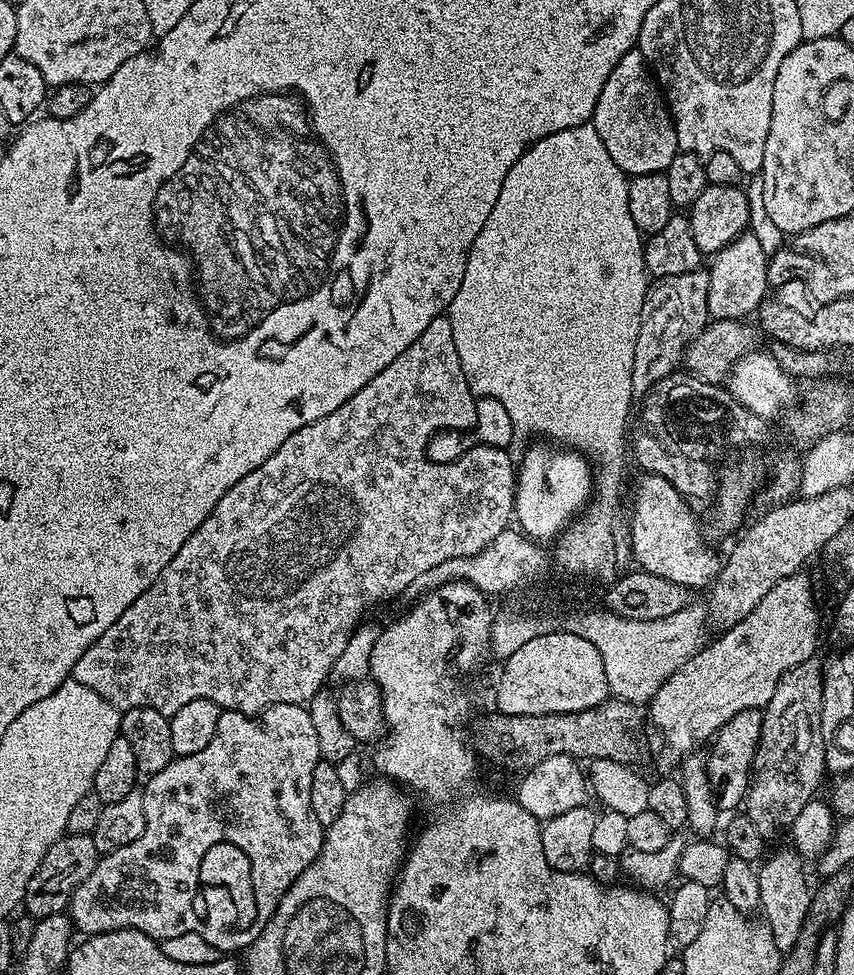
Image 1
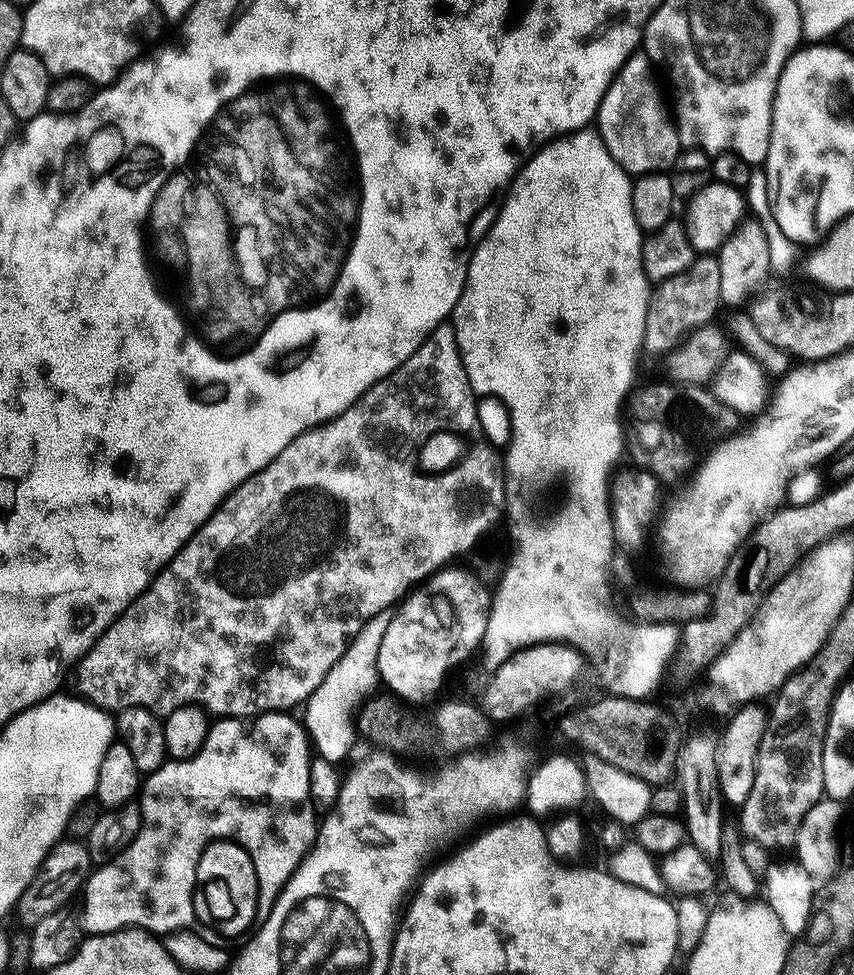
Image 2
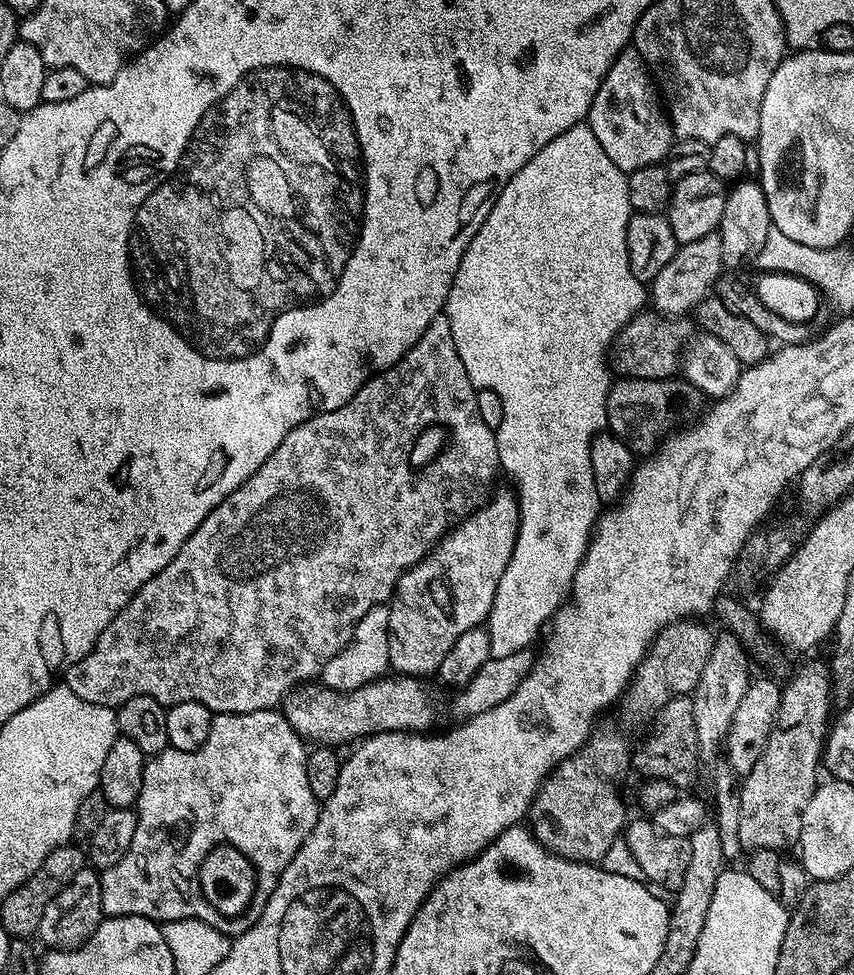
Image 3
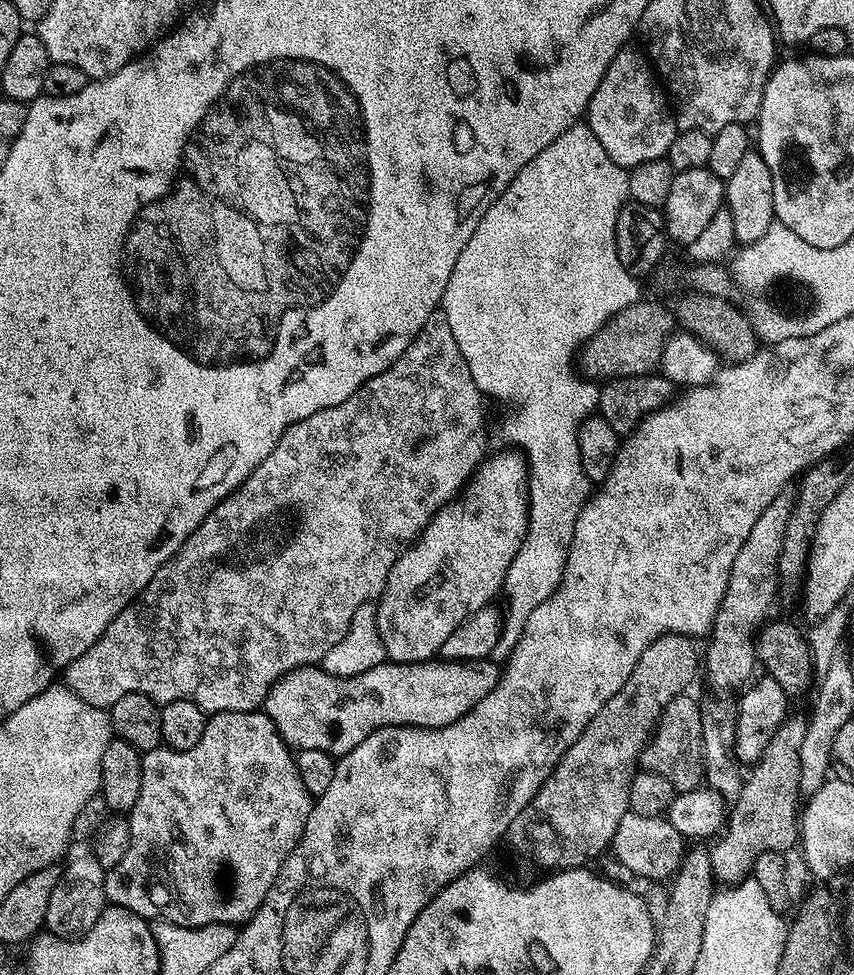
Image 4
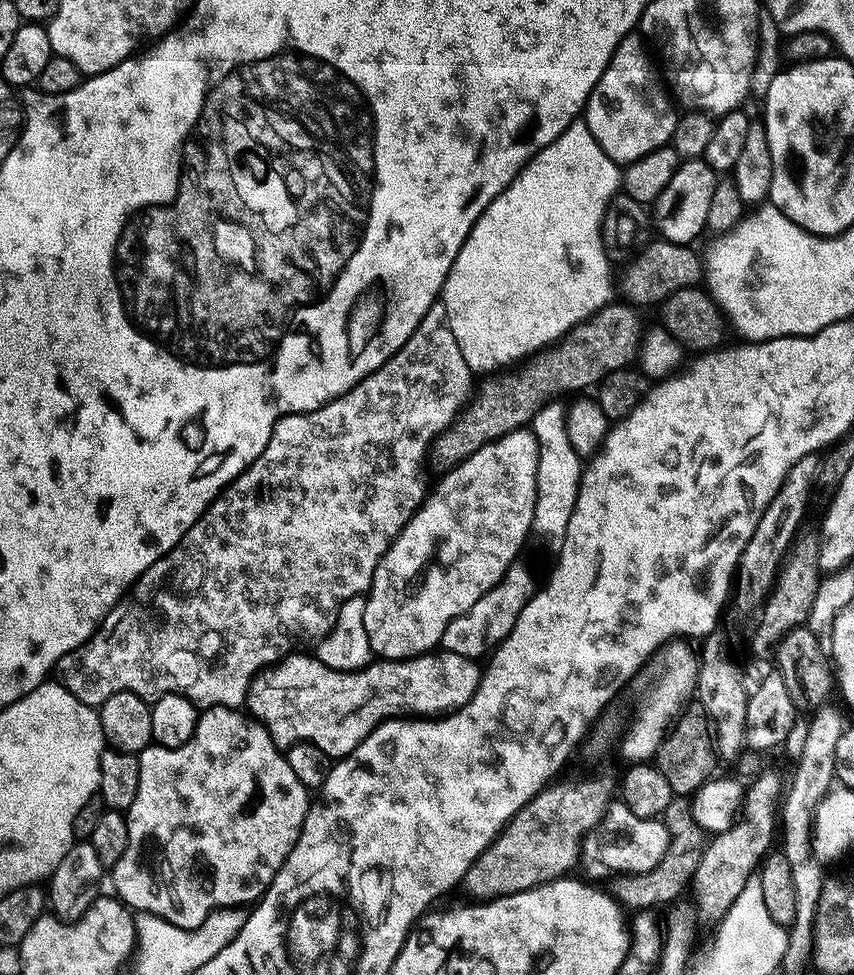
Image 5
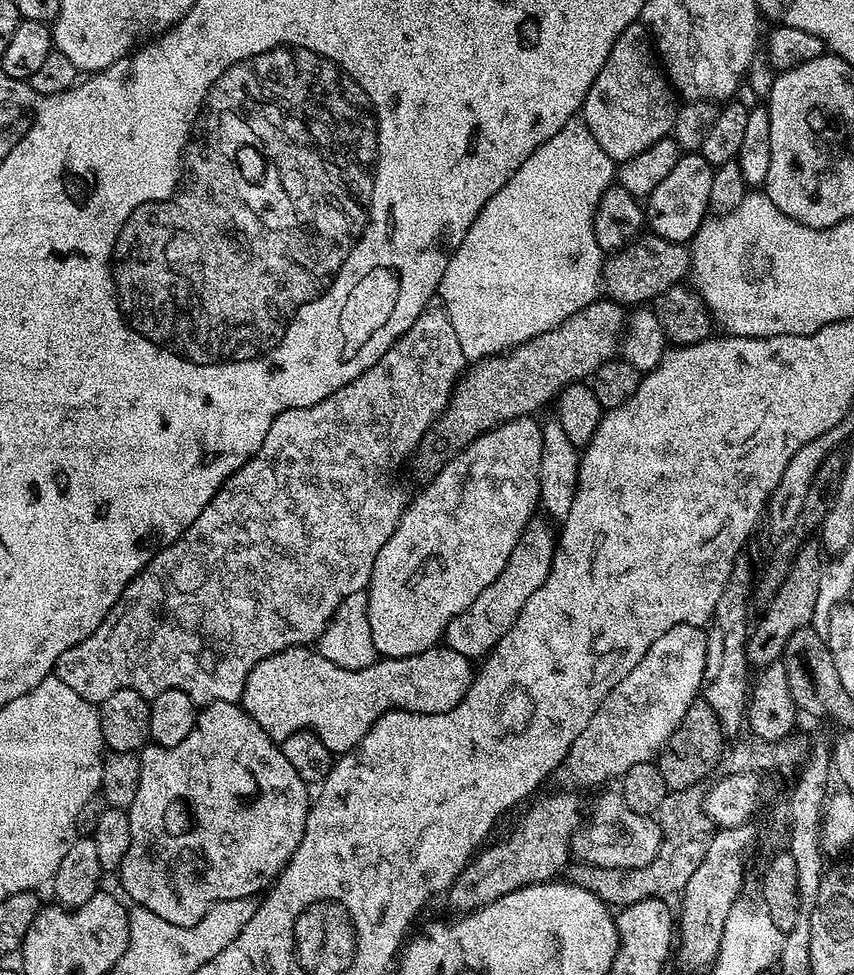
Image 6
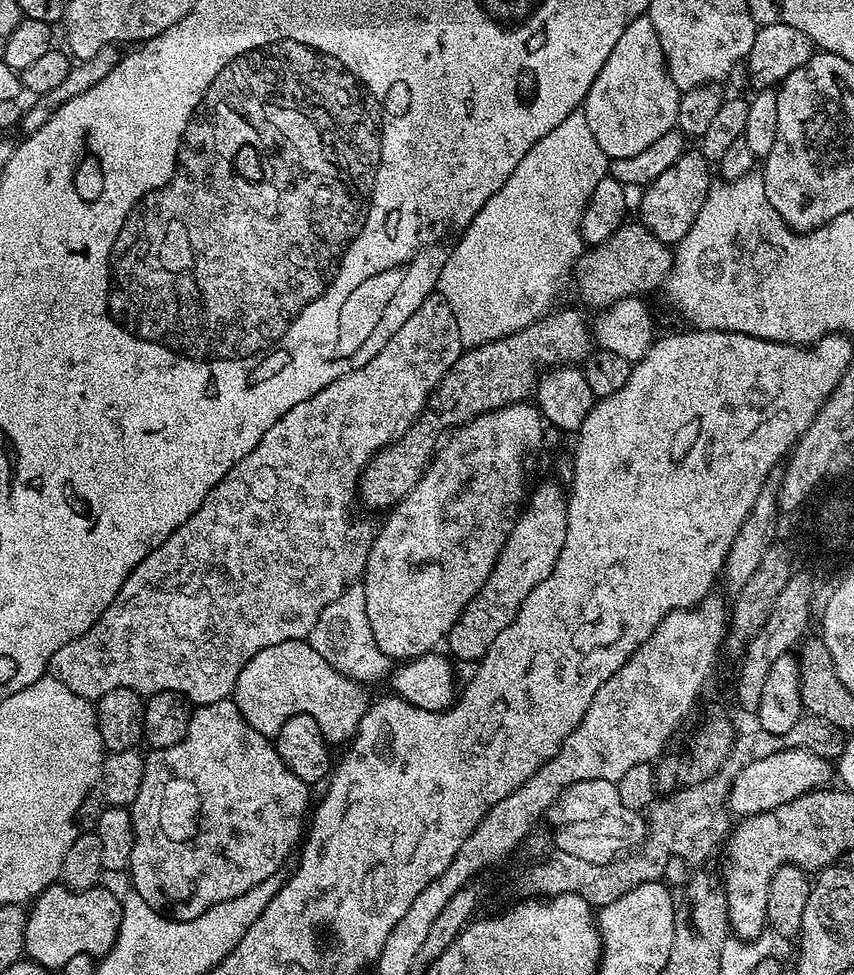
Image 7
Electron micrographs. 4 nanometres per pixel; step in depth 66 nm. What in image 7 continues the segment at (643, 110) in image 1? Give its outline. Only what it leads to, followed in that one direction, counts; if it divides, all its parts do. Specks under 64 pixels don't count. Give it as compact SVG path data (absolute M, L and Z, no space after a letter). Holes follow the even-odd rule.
M647 14L639 16L626 30L622 30L622 38L618 38L614 50L610 50L610 58L606 58L606 66L598 70L598 78L594 78L594 86L590 86L588 96L584 99L582 111L586 122L590 122L590 130L598 146L614 159L632 158L654 144L662 134L676 128L678 118L678 102L681 91L674 86L668 73L668 66L662 54L662 42L658 42L658 33L654 31L654 22L650 22Z

